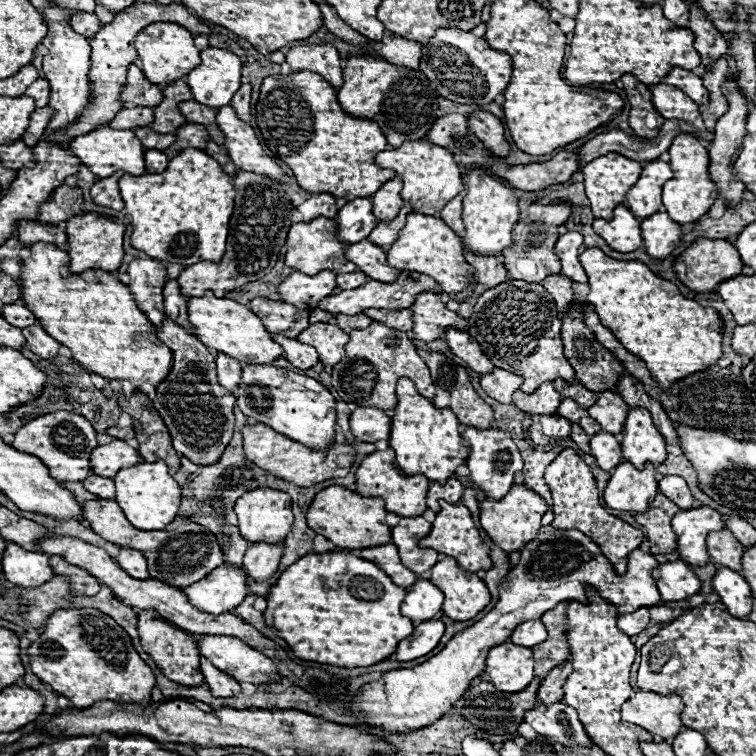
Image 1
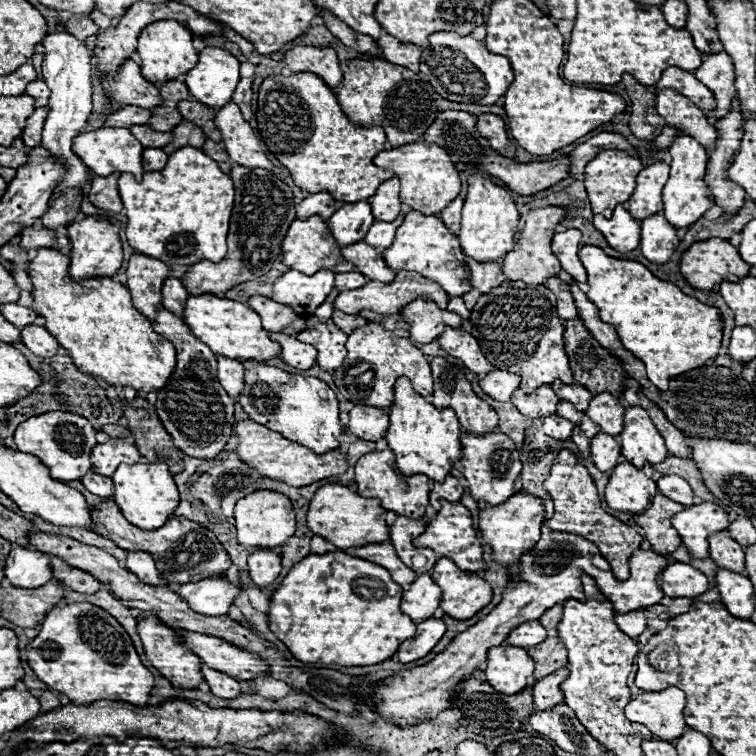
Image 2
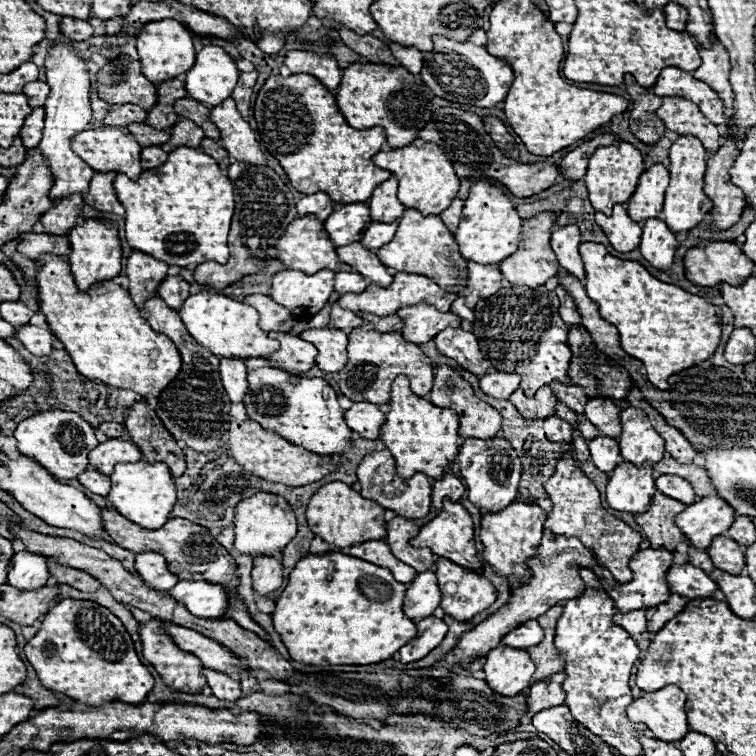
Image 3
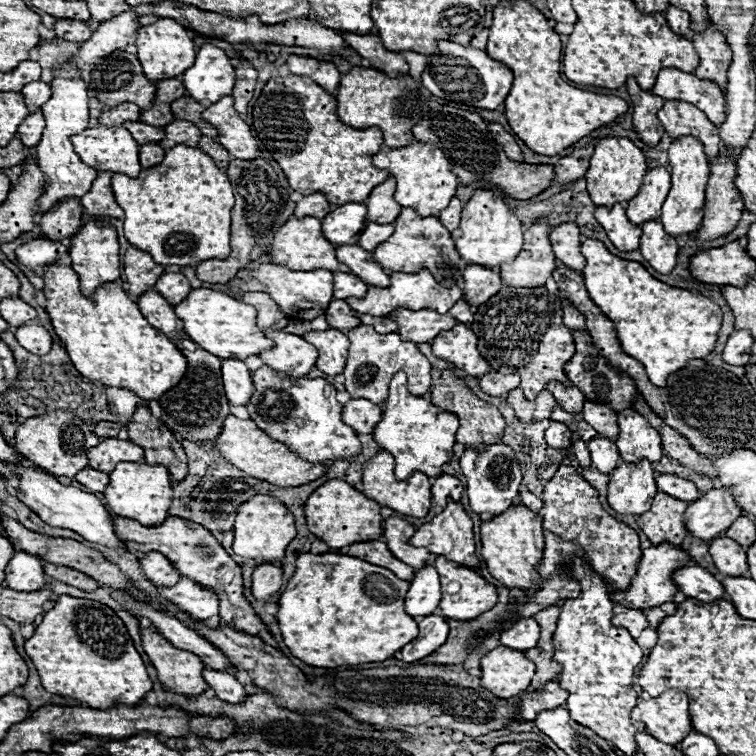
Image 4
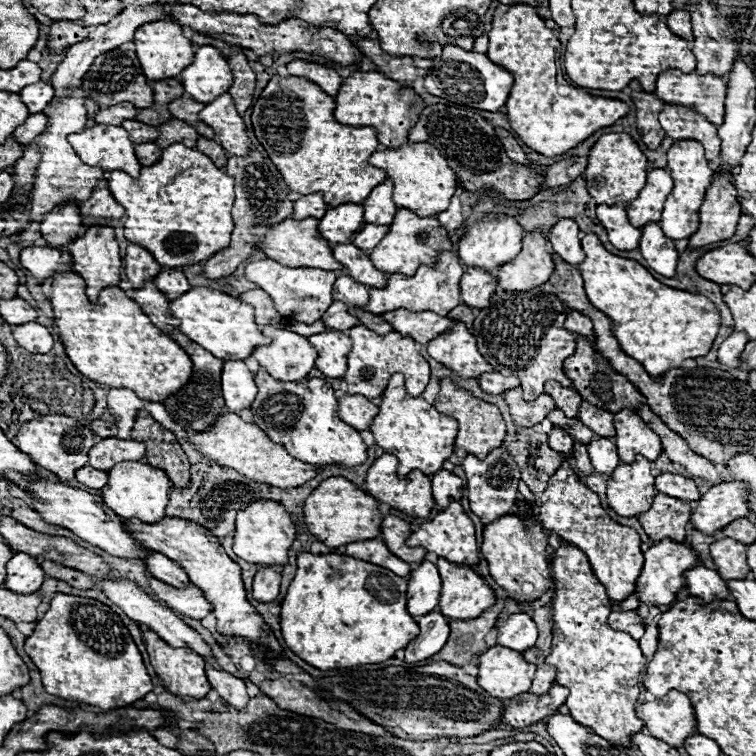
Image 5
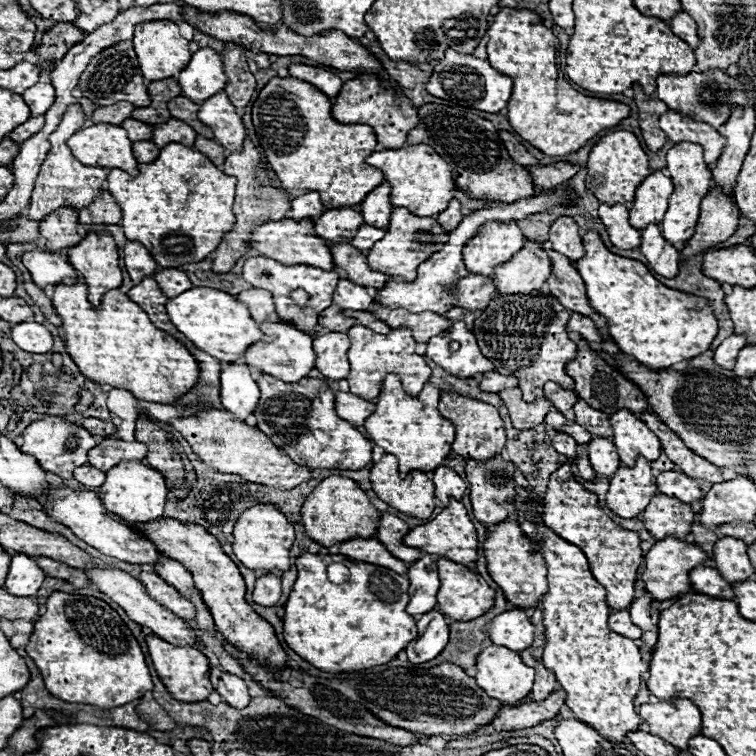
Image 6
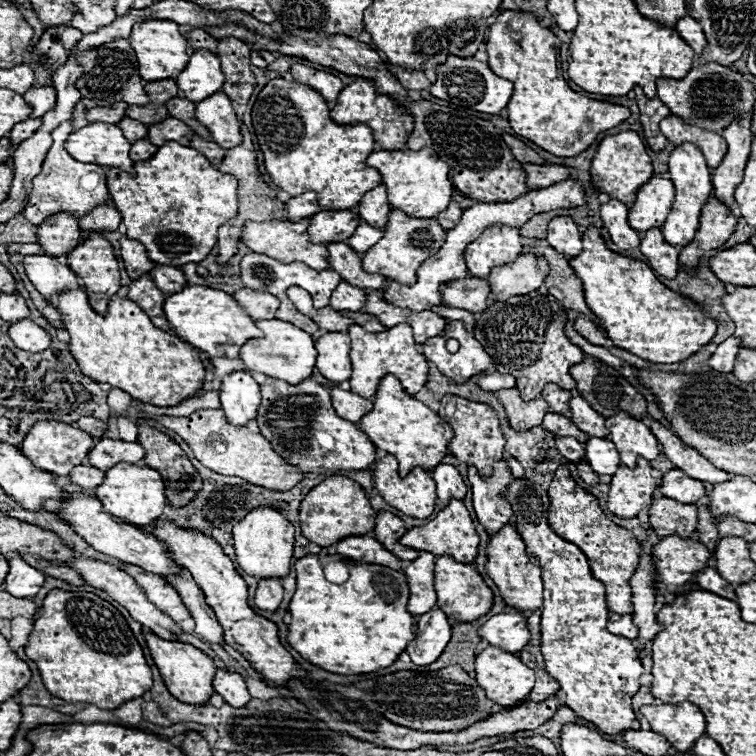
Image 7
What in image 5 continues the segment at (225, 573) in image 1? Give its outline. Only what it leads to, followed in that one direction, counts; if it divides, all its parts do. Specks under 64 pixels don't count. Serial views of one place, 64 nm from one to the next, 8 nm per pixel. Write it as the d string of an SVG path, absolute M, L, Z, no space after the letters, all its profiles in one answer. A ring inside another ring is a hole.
M150 578L150 586L152 590L156 592L156 596L166 602L174 612L180 612L188 618L194 618L194 620L202 620L204 616L212 614L212 604L206 600L206 596L202 594L202 590L194 584L188 584L184 588L174 588L174 586L166 586L164 582Z

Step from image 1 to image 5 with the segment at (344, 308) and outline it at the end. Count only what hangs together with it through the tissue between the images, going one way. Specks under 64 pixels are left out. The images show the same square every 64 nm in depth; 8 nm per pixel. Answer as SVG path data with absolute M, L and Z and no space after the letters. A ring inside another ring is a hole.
M456 248L450 252L442 252L436 260L434 266L420 266L418 272L410 278L402 274L392 274L388 278L386 288L372 288L370 290L370 302L362 306L362 310L370 314L386 314L398 308L406 308L412 312L422 312L422 310L432 310L440 316L448 316L448 312L460 304L460 294L458 294L458 282L462 278L464 270L458 264L458 254Z

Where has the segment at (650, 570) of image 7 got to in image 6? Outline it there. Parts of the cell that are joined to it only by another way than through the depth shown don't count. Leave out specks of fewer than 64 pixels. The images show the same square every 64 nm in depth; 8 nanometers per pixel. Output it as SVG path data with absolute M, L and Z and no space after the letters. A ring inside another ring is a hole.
M638 580L636 584L638 584L638 590L642 592L642 596L630 606L630 614L632 614L632 622L634 622L636 626L640 626L640 628L646 632L646 630L654 628L654 624L652 624L652 616L650 616L650 612L648 612L652 600L650 600L650 596L644 592L640 580Z

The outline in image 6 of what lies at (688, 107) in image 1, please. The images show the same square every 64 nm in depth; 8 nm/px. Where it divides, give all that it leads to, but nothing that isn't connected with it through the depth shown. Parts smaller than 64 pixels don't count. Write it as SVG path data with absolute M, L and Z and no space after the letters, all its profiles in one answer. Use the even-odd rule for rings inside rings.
M668 110L660 116L660 128L672 142L702 144L706 164L714 164L726 144L726 140L720 138L720 134L712 126L706 126L704 122L694 122L692 118L686 118L686 114L678 114L676 110Z

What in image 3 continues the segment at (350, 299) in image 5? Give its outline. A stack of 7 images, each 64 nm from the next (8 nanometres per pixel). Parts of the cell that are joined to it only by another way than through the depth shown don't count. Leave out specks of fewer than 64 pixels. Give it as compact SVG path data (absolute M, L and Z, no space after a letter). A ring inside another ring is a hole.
M336 272L336 286L334 286L334 290L338 294L362 292L366 286L368 286L368 280L362 278L362 274L356 274L356 272Z

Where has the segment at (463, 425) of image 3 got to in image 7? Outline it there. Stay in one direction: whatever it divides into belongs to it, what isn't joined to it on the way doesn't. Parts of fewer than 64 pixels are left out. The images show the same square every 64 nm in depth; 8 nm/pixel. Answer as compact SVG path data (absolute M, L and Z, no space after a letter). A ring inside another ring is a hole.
M446 394L440 400L440 410L438 410L440 418L444 418L452 428L454 428L454 438L448 444L448 452L456 458L460 458L462 462L470 464L470 466L478 466L478 472L486 478L492 474L492 464L502 460L502 452L504 452L504 434L500 430L500 420L496 416L494 410L490 410L488 404L480 404L480 402L472 402L472 400L464 400L460 396L454 394Z

